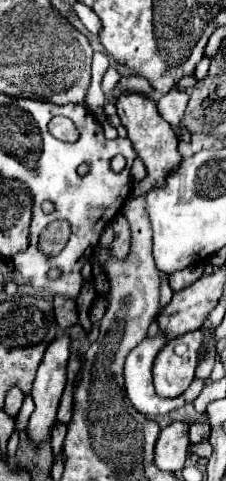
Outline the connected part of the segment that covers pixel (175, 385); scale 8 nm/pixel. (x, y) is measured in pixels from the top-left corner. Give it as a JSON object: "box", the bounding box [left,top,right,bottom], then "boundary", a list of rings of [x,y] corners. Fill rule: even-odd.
{"box":[153,330,203,398],"boundary":[[[197,330],[183,334],[181,338],[171,338],[161,348],[153,362],[153,382],[159,396],[177,398],[189,388],[189,384],[195,378],[197,350],[201,346],[201,340],[203,334]],[[177,344],[185,344],[187,350],[183,354],[177,354],[175,352]]]}

